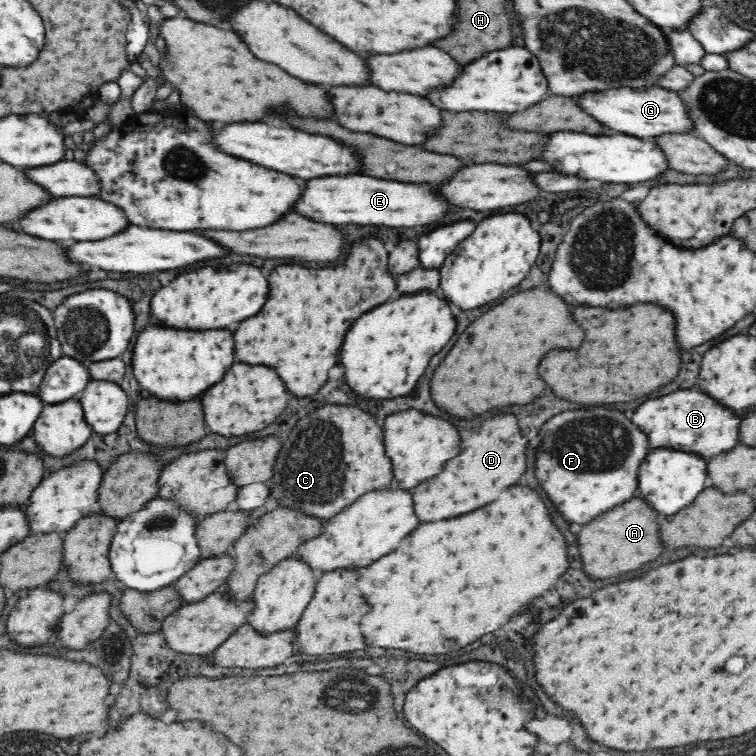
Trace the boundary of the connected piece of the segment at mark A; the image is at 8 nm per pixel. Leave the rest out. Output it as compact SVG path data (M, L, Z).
M632 498L608 512L598 516L582 528L578 534L580 556L584 570L596 578L612 578L630 570L638 570L642 564L656 560L662 554L658 516L640 498Z

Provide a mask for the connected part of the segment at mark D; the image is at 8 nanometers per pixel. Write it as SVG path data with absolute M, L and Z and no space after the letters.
M512 414L494 416L484 420L468 440L462 440L462 452L444 464L444 470L412 490L414 510L422 522L448 520L470 510L476 510L492 500L498 500L498 494L516 484L526 472L526 446L528 442L520 434L518 420Z

